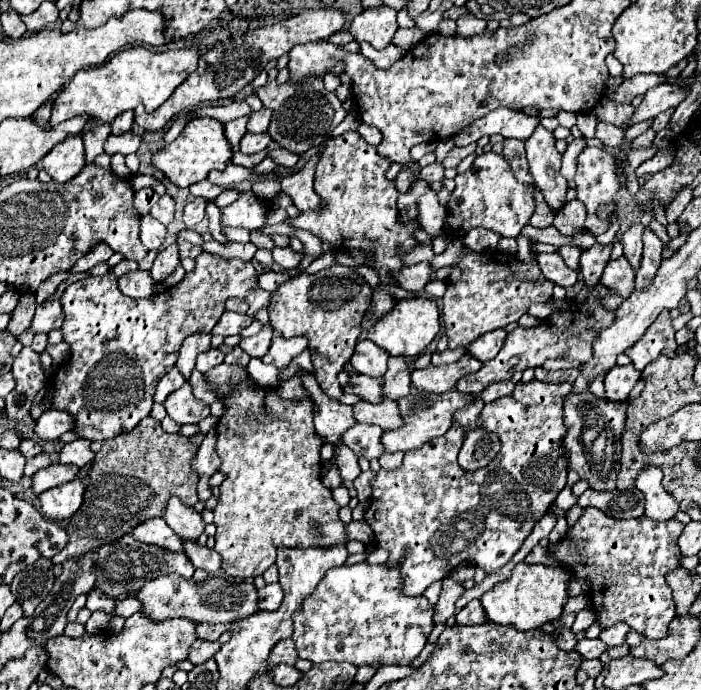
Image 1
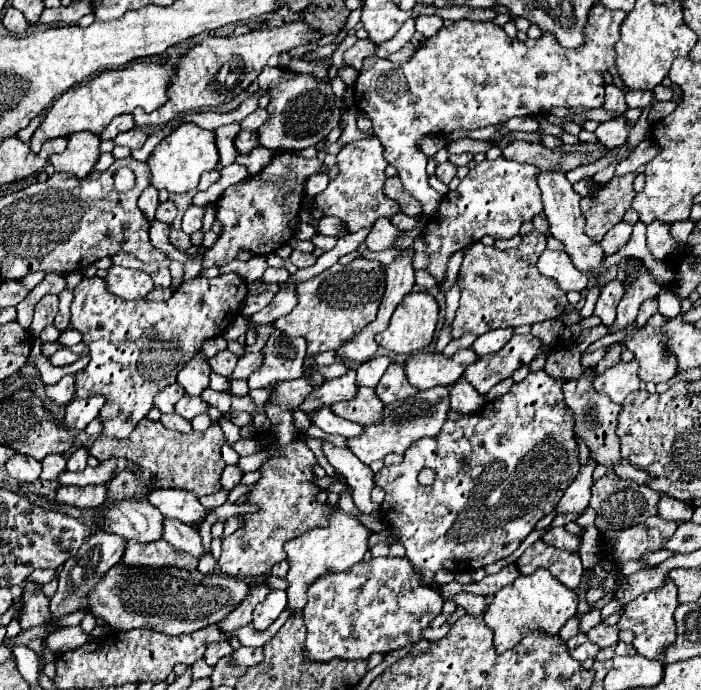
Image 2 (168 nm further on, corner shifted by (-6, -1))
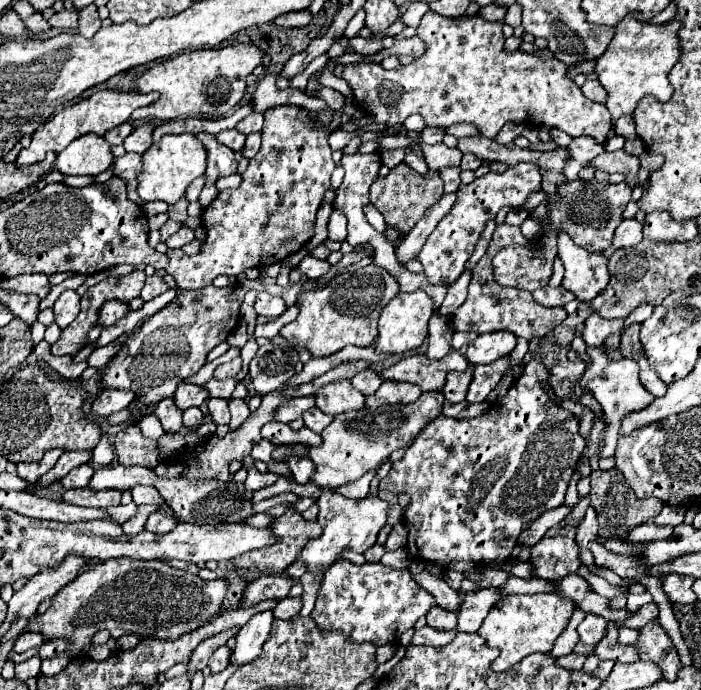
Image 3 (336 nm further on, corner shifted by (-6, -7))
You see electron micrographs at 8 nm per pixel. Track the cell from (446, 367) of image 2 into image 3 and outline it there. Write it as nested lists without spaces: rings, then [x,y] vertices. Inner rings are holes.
[[[458,351],[448,353],[440,361],[432,361],[426,355],[412,355],[388,369],[382,369],[380,377],[390,381],[414,383],[424,391],[440,391],[446,383],[448,371],[464,371],[466,367],[468,367],[468,361]]]

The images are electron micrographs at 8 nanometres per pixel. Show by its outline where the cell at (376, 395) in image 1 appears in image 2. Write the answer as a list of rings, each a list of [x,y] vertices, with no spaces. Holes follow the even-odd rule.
[[[350,369],[344,377],[326,381],[322,387],[318,387],[316,393],[312,393],[312,397],[306,397],[304,407],[300,407],[300,409],[304,413],[308,413],[312,409],[328,407],[328,405],[338,403],[338,401],[350,401],[356,397],[356,391],[358,391],[356,373],[354,373],[354,369]]]

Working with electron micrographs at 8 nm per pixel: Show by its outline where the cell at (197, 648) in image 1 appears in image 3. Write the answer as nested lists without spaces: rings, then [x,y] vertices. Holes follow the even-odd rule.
[[[224,645],[224,647],[218,647],[214,653],[212,653],[212,657],[210,657],[210,661],[208,661],[208,667],[212,669],[212,673],[218,673],[218,671],[222,671],[224,667],[228,667],[228,655],[230,655],[230,649]]]

